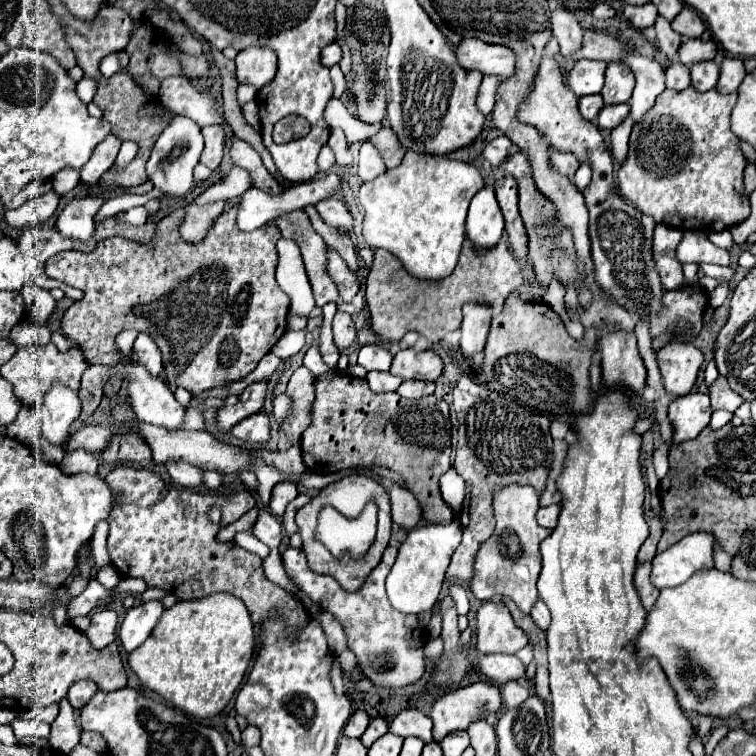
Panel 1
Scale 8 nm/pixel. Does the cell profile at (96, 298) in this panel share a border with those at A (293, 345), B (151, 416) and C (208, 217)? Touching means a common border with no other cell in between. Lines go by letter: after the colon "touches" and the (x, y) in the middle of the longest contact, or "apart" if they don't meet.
A: touches (279, 339)
B: touches (166, 383)
C: touches (207, 232)

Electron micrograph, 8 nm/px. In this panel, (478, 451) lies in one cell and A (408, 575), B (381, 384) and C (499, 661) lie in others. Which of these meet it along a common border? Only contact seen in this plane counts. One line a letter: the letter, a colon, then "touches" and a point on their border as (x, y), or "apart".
A: touches (456, 547)
B: apart
C: apart

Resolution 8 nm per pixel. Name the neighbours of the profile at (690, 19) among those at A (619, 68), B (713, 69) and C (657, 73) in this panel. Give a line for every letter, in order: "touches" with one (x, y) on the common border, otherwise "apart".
A: apart
B: apart
C: apart

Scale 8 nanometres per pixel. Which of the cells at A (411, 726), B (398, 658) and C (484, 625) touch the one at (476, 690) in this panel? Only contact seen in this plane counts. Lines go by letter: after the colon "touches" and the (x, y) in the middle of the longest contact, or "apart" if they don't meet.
A: touches (432, 725)
B: apart
C: apart

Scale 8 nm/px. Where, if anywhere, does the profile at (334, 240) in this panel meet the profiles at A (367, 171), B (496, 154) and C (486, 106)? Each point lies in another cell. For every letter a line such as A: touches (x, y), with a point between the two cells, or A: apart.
A: apart
B: apart
C: apart

